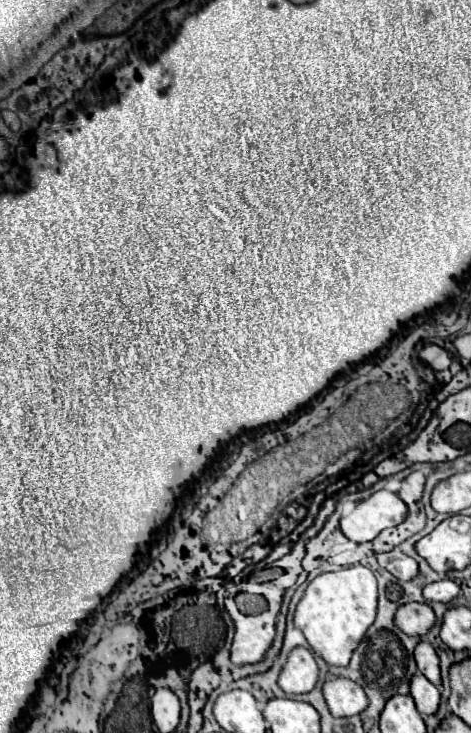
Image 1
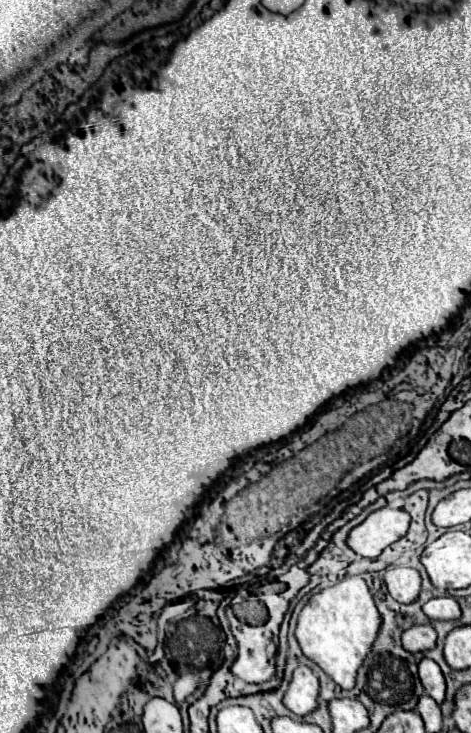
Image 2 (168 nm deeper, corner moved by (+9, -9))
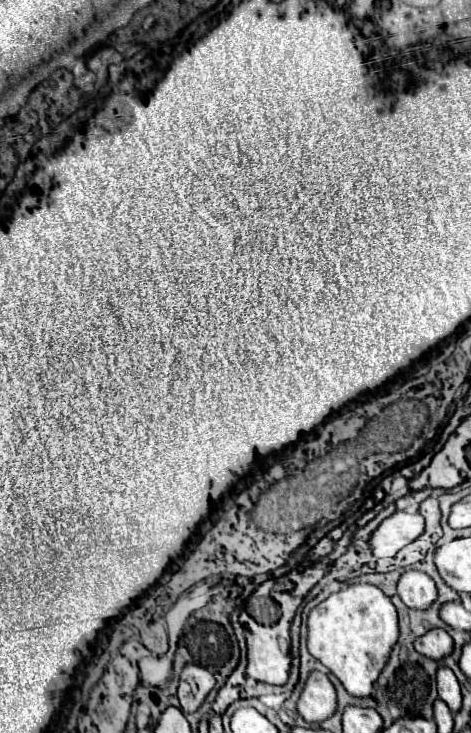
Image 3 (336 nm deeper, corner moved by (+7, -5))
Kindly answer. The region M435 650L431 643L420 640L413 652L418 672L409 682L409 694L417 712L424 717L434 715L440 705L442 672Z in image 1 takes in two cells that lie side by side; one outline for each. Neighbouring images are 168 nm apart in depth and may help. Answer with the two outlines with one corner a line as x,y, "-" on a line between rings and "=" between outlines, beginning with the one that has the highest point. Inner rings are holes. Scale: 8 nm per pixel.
420,640
420,642
417,642
413,655
418,672
425,675
429,682
436,685
437,688
441,688
442,672
440,660
435,650
431,643
=
415,672
409,682
409,694
413,697
415,708
422,716
434,715
440,703
441,688
429,682
421,672

